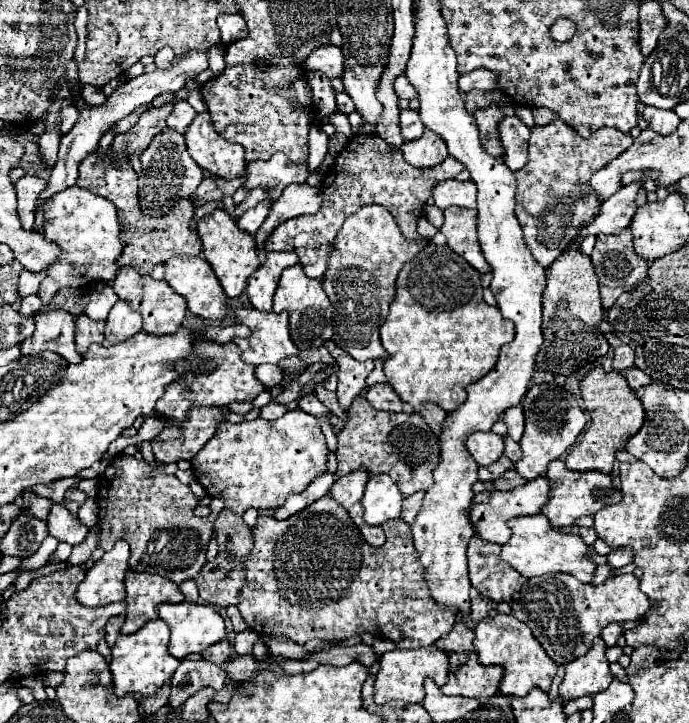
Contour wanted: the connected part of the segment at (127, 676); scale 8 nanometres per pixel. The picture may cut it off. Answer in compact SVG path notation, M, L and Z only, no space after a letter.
M151 620L135 634L119 634L115 646L111 648L111 674L117 696L127 696L139 692L141 696L151 696L163 682L173 676L179 660L167 652L169 628L163 620Z

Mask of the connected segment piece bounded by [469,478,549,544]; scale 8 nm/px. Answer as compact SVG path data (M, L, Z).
M537 478L531 482L525 482L523 486L517 486L507 492L491 492L489 502L485 504L471 504L469 508L469 520L475 528L475 534L481 536L487 542L495 544L505 544L511 536L511 530L507 528L507 520L515 516L527 516L527 514L539 514L541 506L549 500L549 480L547 478Z

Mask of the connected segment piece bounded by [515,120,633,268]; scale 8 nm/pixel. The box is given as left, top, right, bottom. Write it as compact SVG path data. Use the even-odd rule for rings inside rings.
M553 120L543 128L531 128L529 162L525 168L515 172L515 214L523 228L525 244L543 268L549 268L561 252L569 250L569 244L573 242L573 236L577 236L577 228L581 228L581 224L593 222L593 216L597 216L603 202L589 192L589 178L593 172L605 168L605 164L625 152L631 142L633 138L629 134L617 132L615 128L601 128L599 132L593 132L593 136L581 138L561 120Z

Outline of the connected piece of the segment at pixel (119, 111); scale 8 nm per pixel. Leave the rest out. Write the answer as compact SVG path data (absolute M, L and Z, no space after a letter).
M187 52L185 56L175 56L175 62L171 64L171 68L167 68L167 70L159 70L159 68L157 68L155 72L147 72L147 74L141 74L141 76L137 76L137 78L131 78L131 80L123 82L111 96L107 96L107 100L105 100L101 106L89 106L89 104L85 104L81 92L77 90L77 62L71 58L71 60L67 62L67 66L65 66L65 78L67 78L69 84L75 84L75 86L71 88L71 92L73 92L73 100L77 102L77 106L81 108L81 112L79 112L79 120L75 122L75 126L61 138L59 160L57 160L55 168L51 170L51 178L49 178L47 188L45 188L45 190L41 192L41 196L37 198L37 212L35 212L35 228L33 228L33 230L35 230L35 232L41 232L41 230L43 230L43 224L45 224L45 220L43 220L45 204L47 204L57 192L63 192L65 188L75 186L75 182L77 182L77 168L79 168L81 160L97 148L101 136L105 136L105 132L107 132L111 126L115 126L121 118L129 116L135 108L139 108L139 106L143 106L143 104L151 104L151 100L153 100L157 94L181 90L181 88L185 86L185 80L199 76L205 68L209 68L209 56L207 56L207 52Z

